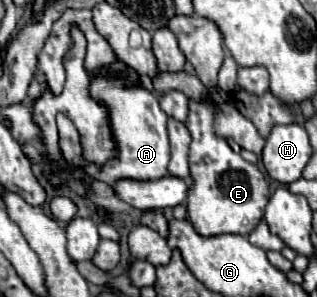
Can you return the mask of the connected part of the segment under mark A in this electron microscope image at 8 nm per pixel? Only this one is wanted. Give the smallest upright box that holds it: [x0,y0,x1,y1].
[57,70,169,184]

